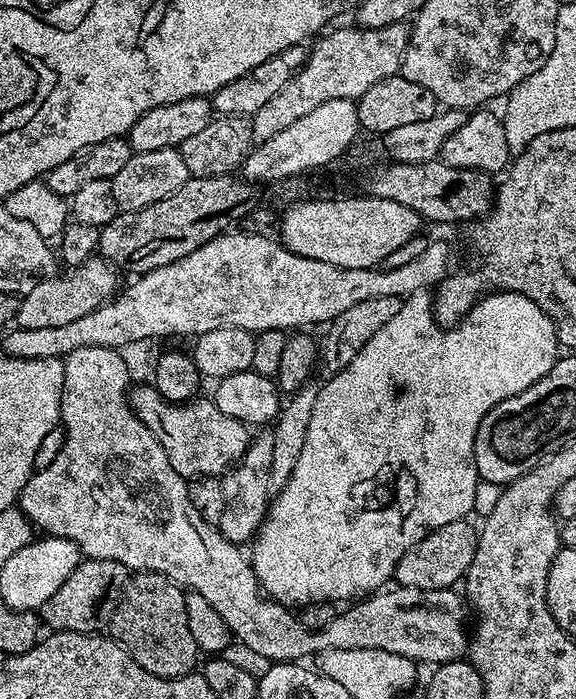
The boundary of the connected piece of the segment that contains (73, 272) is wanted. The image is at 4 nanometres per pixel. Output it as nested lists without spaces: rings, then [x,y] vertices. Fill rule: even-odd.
[[[93,258],[86,261],[81,268],[73,268],[65,273],[65,276],[54,274],[49,278],[37,279],[32,287],[23,293],[15,318],[19,327],[43,330],[46,326],[66,326],[69,322],[82,318],[82,314],[90,314],[95,308],[111,300],[117,291],[117,269],[103,258]]]

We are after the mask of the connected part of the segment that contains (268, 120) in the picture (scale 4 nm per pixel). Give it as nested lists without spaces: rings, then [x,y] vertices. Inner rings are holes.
[[[403,23],[381,28],[349,26],[321,35],[311,45],[313,48],[308,61],[293,71],[290,82],[286,82],[286,86],[282,86],[282,90],[278,90],[278,94],[274,94],[274,98],[262,106],[262,110],[250,117],[253,145],[266,142],[278,134],[278,130],[298,122],[298,118],[322,106],[322,102],[334,102],[334,98],[357,101],[362,94],[366,94],[366,90],[370,90],[370,86],[397,75],[408,45],[409,31],[409,25]]]

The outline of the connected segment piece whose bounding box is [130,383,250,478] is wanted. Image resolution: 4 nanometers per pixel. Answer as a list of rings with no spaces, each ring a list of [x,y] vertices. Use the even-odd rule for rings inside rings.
[[[148,383],[131,389],[130,403],[132,413],[144,423],[150,434],[154,434],[154,438],[158,438],[162,450],[166,450],[166,458],[170,458],[170,466],[174,466],[182,477],[223,477],[248,449],[250,432],[247,432],[246,424],[222,413],[211,399],[197,398],[185,404],[175,404],[162,398],[156,387]]]

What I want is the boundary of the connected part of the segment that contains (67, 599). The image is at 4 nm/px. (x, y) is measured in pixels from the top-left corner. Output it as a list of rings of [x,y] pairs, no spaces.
[[[81,559],[74,574],[38,610],[43,627],[54,632],[99,633],[111,620],[129,575],[129,569],[122,562]]]

